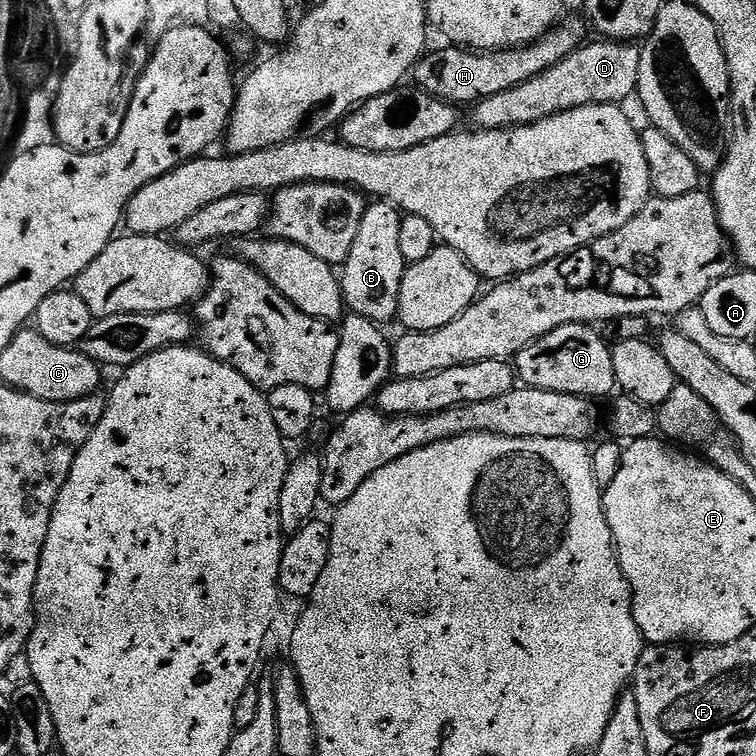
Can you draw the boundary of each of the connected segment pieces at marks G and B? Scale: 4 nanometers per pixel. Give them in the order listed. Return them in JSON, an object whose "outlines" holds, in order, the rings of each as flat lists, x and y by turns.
{"outlines":[[[567,324,538,338,529,348,524,348,514,357,519,383,529,388,585,398,611,397,617,391,614,358,609,341,596,332,599,331,587,324]],[[369,203,362,214,362,226,358,226,358,238,354,238,354,246,350,246,350,254,339,273,347,311,381,326,395,321,400,314,400,291,406,267,398,239,401,215,393,204]]]}

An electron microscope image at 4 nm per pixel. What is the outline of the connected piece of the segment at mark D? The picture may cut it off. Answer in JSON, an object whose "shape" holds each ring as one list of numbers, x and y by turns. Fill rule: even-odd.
{"shape":[[632,42,585,43,574,54,562,58,558,66,550,66,538,78,514,86,514,90,502,90,494,98,481,100,471,109,472,120,477,129,517,128,574,110,587,104,623,105,628,95,633,95,638,86,640,48]]}

